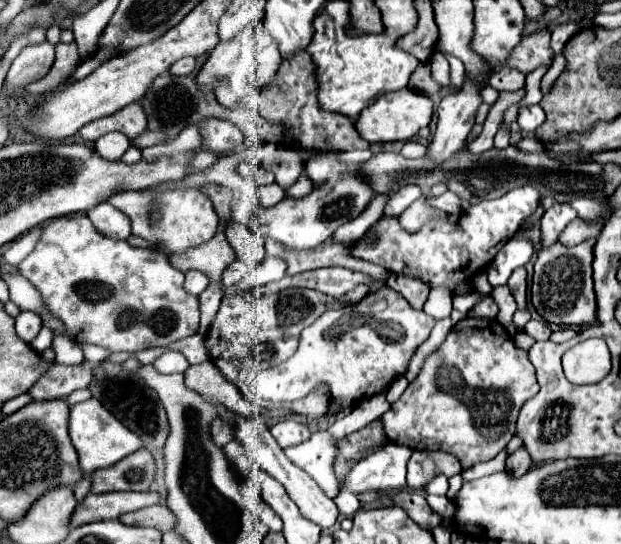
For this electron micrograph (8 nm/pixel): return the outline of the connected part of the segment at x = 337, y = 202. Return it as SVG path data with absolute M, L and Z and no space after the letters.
M349 151L349 153L323 153L307 161L305 171L311 181L323 183L301 199L283 199L273 207L261 209L249 219L249 229L257 237L271 237L281 243L287 251L307 251L325 243L333 231L357 217L373 197L371 187L357 177L357 163L363 163L373 153L367 151Z

